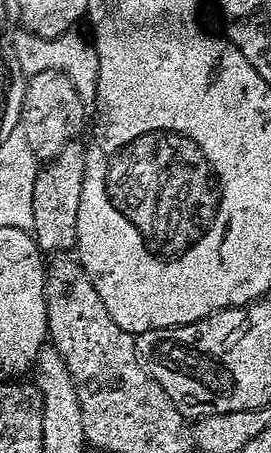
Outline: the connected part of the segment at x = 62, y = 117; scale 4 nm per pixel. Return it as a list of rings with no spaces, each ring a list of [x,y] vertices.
[[[56,69],[36,73],[25,82],[20,125],[32,146],[32,153],[39,161],[45,162],[51,160],[68,141],[83,135],[81,132],[86,124],[88,104],[81,100],[69,77]]]

